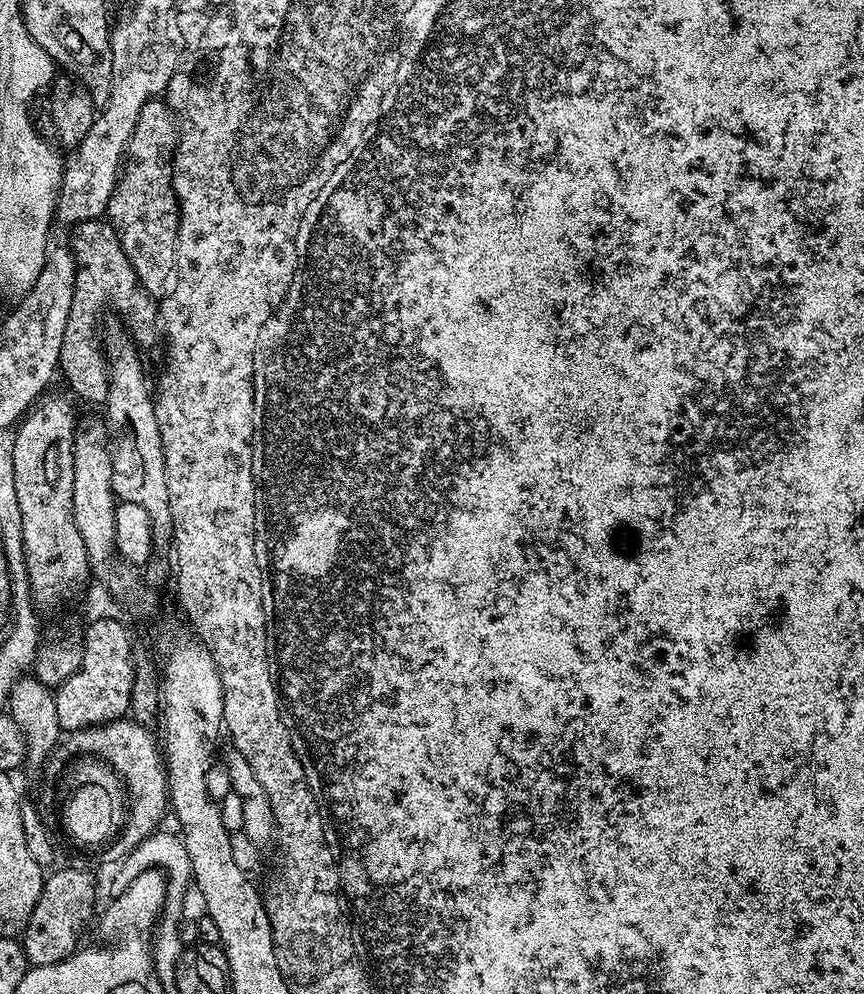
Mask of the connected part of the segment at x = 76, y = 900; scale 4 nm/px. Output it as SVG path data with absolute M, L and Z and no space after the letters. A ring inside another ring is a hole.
M83 867L59 868L52 870L57 870L57 872L49 871L47 873L44 889L38 898L38 906L34 906L34 914L30 914L28 925L24 927L22 933L22 943L28 963L38 968L57 964L66 958L70 958L81 943L81 941L79 942L80 926L83 924L84 919L88 920L90 916L89 910L92 904L92 880L90 874Z

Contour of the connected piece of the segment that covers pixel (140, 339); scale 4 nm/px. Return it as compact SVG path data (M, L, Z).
M101 218L98 220L87 220L81 224L75 225L74 231L76 233L71 233L70 243L72 246L72 253L76 259L76 289L74 290L74 298L72 299L72 305L70 306L70 314L68 315L68 325L66 330L62 334L62 350L60 351L60 366L59 371L64 372L64 380L66 383L72 387L71 395L75 397L77 401L85 400L88 404L100 404L105 403L106 397L108 395L108 362L104 358L104 350L101 344L101 341L98 339L98 328L96 332L96 319L103 314L104 311L109 308L112 312L117 312L119 319L122 321L125 329L134 337L137 345L145 346L144 344L152 344L156 340L156 332L158 336L158 304L157 301L153 298L152 295L145 290L140 283L138 282L138 274L134 274L134 268L130 266L130 258L126 258L126 250L122 250L122 242L118 238L116 231L112 229L111 223L107 219Z

